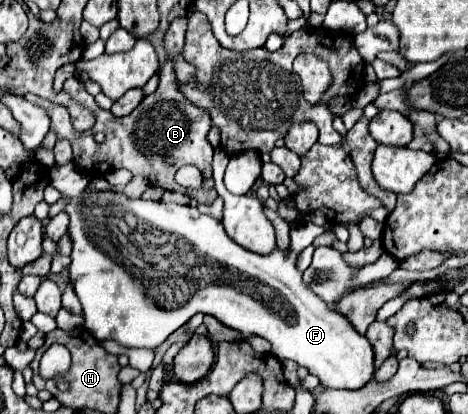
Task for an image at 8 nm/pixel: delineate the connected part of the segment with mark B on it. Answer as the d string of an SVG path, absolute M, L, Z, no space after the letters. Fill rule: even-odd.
M186 16L176 17L170 22L170 26L164 34L164 48L168 52L168 60L158 70L158 78L160 78L158 88L156 88L156 92L148 94L128 116L116 118L116 116L112 116L112 112L102 110L94 102L94 96L90 96L86 92L84 82L76 80L74 76L64 82L64 92L68 92L78 104L84 104L84 108L92 110L92 114L96 116L96 124L88 132L76 132L72 128L72 118L68 116L68 108L64 108L60 104L52 104L52 102L42 100L42 98L32 100L32 94L26 94L24 98L48 112L50 130L56 132L58 140L66 138L72 144L74 164L78 170L84 170L88 176L94 176L94 174L98 176L98 174L104 174L108 170L126 168L132 174L144 176L152 186L160 186L164 190L184 192L180 186L176 186L174 174L180 166L194 164L204 174L204 186L202 186L202 190L194 192L194 198L200 204L210 206L218 196L214 190L214 180L212 180L214 148L206 138L210 128L212 128L212 120L210 120L208 112L204 112L204 108L196 108L196 104L188 102L188 98L182 96L182 92L178 88L176 74L174 74L174 56L182 54L182 50L184 50L186 31Z

